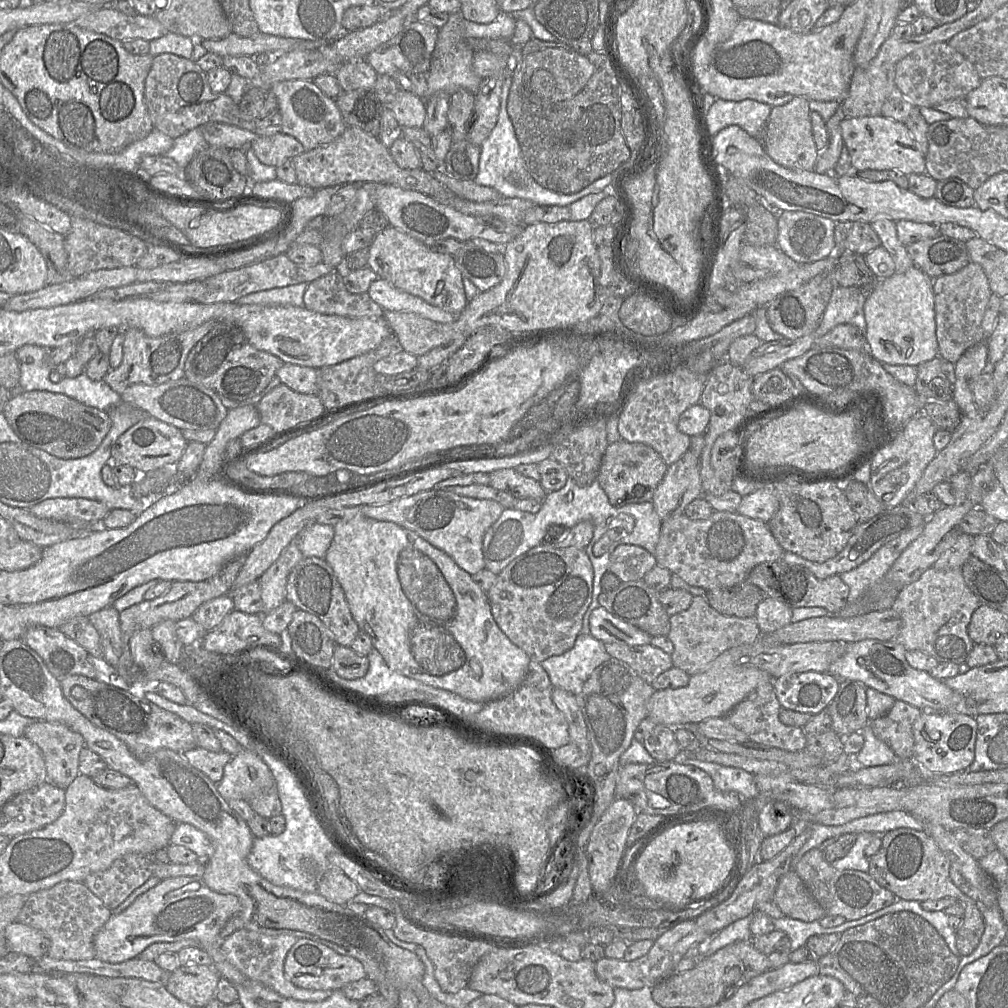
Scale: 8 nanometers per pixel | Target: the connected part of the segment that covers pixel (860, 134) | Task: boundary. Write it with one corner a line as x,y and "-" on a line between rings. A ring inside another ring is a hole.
883,115
846,117
841,123
841,134
851,165
856,172
864,170
895,170
906,176
926,171
925,156
918,150
904,123

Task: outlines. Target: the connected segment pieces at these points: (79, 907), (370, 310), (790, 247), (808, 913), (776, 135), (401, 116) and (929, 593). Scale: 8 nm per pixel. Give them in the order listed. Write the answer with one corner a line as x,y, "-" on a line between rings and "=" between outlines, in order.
62,881
26,897
15,922
41,931
50,941
47,955
57,960
87,960
95,957
93,940
112,914
83,882
=
337,270
310,282
303,300
307,309
327,315
383,317
385,312
367,292
352,294
347,291
343,276
=
775,211
777,247
800,264
812,263
837,251
836,222
802,211
=
793,869
780,877
772,901
792,919
813,922
826,915
=
798,96
771,109
760,141
766,153
783,167
800,170
813,170
815,167
818,150
812,134
809,102
=
399,91
389,108
400,127
423,128
425,121
425,100
404,91
=
930,567
918,580
904,586
893,602
891,608
900,615
902,624
898,634
890,641
901,644
907,651
922,651
939,663
954,663
966,667
965,662
974,646
967,628
973,612
979,605
978,599
965,583
961,569
937,570

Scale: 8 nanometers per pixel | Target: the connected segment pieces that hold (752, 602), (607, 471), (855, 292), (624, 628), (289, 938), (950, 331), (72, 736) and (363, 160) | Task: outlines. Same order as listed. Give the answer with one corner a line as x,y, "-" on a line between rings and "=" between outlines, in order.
743,581
730,588
706,590
705,597
710,606
723,615
747,618
755,616
765,595
759,587
=
620,439
608,444
596,480
613,506
649,502
663,479
667,467
661,456
650,446
=
834,286
818,327
816,338
822,337
839,324
851,324
865,337
864,302
867,293
857,287
=
601,606
592,611
590,632
603,643
637,646
650,644
652,639
648,633
613,616
=
244,927
236,930
221,943
226,959
248,980
258,981
286,998
318,1002
329,998
333,990
305,989
293,984
284,973
284,962
290,948
298,938
292,934
271,936
=
969,262
954,274
934,279
932,288
939,356
956,363
968,348
985,341
982,319
992,294
988,279
979,264
=
34,721
24,736
42,751
46,781
66,789
79,775
79,754
85,747
82,735
58,722
=
347,126
345,131
332,142
304,151
291,160
298,184
315,190
346,183
374,182
391,184
404,190
418,192
433,198
438,203
443,203
455,196
431,173
421,168
415,170
400,168
377,137
357,127

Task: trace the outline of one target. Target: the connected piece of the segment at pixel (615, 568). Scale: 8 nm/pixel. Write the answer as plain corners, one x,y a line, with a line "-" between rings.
621,544
610,556
608,570
621,582
642,580
644,575
657,565
655,556
644,548

